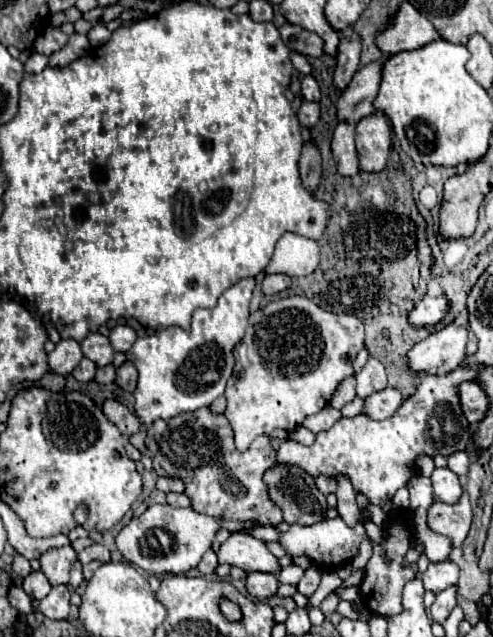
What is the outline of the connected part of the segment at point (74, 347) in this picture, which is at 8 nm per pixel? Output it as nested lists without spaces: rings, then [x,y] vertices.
[[[60,339],[56,349],[48,355],[50,371],[68,375],[82,361],[82,357],[84,355],[82,355],[82,349],[80,349],[78,341],[74,341],[74,339]]]

